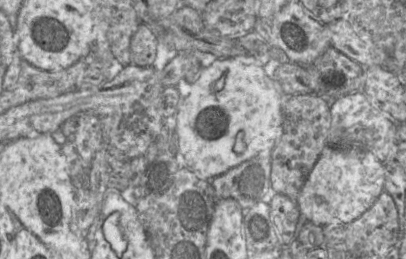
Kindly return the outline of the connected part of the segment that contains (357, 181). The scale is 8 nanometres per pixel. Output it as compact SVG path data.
M327 144L301 188L297 198L298 209L301 215L316 225L347 225L373 205L384 191L384 184L384 163L373 153Z

